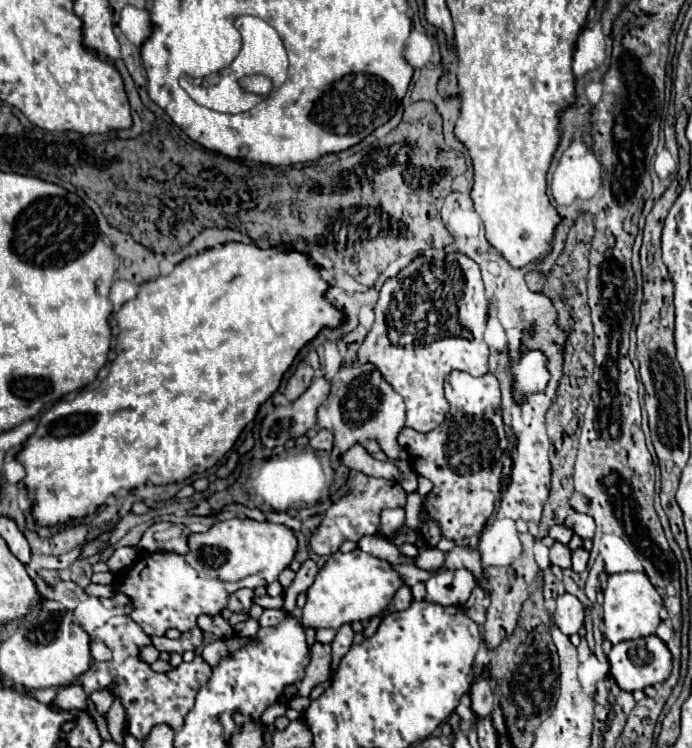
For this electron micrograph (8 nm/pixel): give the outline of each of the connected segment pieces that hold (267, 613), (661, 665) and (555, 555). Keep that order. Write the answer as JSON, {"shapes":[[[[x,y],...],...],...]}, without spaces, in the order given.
{"shapes":[[[[265,609],[258,622],[262,627],[275,626],[282,620],[284,614],[282,609]]],[[[647,635],[631,641],[621,641],[613,645],[611,653],[607,655],[611,663],[611,675],[623,691],[637,691],[645,689],[647,685],[655,685],[665,681],[671,675],[671,653],[667,645],[657,635]]],[[[555,541],[551,547],[551,553],[549,553],[549,559],[553,565],[559,565],[561,569],[569,569],[571,567],[571,549],[567,545]]]]}

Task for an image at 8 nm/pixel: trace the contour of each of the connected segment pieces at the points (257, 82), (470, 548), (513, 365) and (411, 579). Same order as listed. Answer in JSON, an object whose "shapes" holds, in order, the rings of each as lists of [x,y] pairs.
{"shapes":[[[[249,77],[249,79],[247,79],[247,89],[253,91],[253,93],[259,93],[259,91],[269,93],[269,91],[271,91],[271,83],[269,83],[269,79],[265,79],[265,77]]],[[[455,545],[449,553],[445,553],[445,561],[437,571],[447,571],[447,569],[467,569],[473,573],[475,581],[479,583],[483,579],[483,565],[481,565],[481,553],[475,545],[465,545],[459,547]]],[[[519,349],[517,359],[509,361],[505,371],[513,381],[513,395],[521,399],[525,399],[531,393],[545,391],[551,379],[545,353],[533,349]]],[[[395,565],[395,569],[403,577],[405,585],[409,585],[409,587],[413,587],[415,583],[425,583],[433,575],[431,571],[423,571],[423,569],[415,567],[415,565]]]]}

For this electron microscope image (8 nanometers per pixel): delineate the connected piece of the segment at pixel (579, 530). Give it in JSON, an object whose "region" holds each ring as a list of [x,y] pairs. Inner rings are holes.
{"region":[[[575,509],[569,511],[569,515],[565,519],[565,525],[569,529],[573,529],[573,533],[579,535],[579,537],[583,537],[583,539],[591,539],[593,533],[595,533],[595,521],[593,521],[593,517],[587,515],[587,513],[579,513]]]}

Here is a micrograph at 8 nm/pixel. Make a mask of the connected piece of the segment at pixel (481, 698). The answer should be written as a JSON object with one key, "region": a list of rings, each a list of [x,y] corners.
{"region":[[[481,675],[471,685],[471,711],[477,717],[489,717],[491,709],[493,709],[493,691],[489,681]]]}

